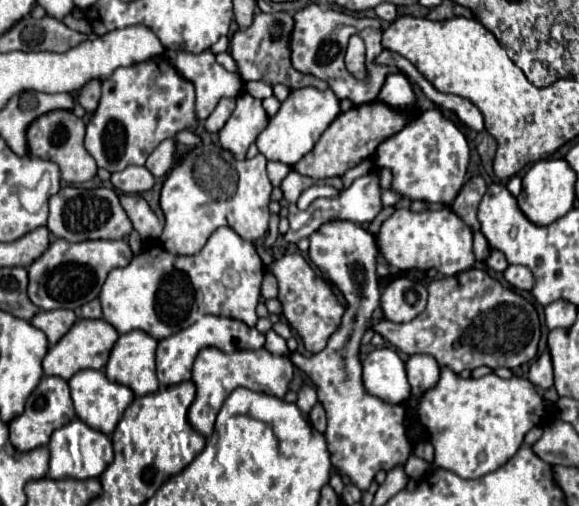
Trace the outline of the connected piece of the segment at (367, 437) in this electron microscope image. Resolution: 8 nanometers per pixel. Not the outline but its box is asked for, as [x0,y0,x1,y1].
[291,220,411,490]

